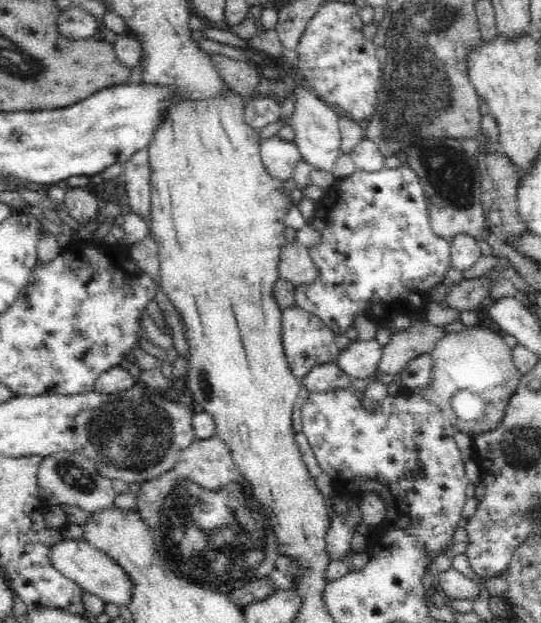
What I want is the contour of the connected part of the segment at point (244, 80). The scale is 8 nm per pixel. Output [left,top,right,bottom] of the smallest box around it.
[211,54,259,97]

